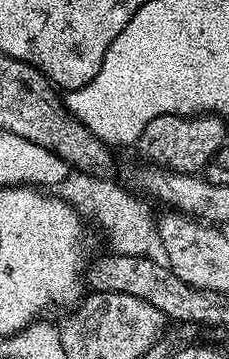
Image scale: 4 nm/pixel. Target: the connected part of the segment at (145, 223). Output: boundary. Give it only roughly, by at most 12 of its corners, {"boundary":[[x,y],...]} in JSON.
{"boundary":[[103,175],[54,188],[98,220],[113,253],[168,265],[156,214]]}

